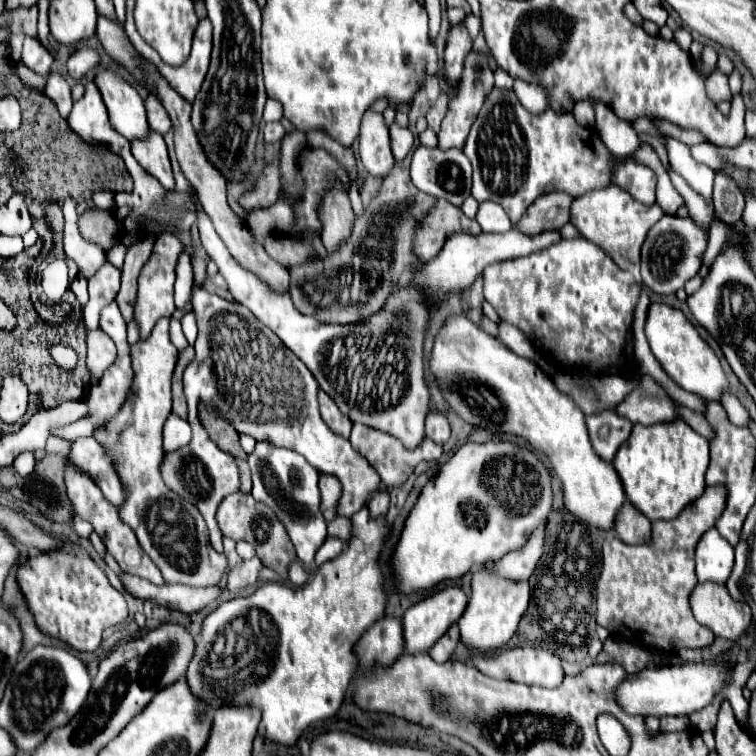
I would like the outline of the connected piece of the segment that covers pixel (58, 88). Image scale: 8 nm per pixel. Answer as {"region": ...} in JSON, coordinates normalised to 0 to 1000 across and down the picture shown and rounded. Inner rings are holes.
{"region":[[[66,97],[63,107],[61,107],[61,115],[58,115],[58,126],[66,128],[74,136],[79,152],[87,157],[90,149],[93,149],[93,144],[95,144],[93,112],[87,110],[87,104],[79,102],[79,99],[74,99],[74,97]]]}

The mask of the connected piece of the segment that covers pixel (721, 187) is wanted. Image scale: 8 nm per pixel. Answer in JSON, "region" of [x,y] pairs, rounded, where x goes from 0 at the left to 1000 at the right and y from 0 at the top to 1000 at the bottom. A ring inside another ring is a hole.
{"region":[[[958,229],[947,231],[944,239],[944,276],[947,276],[947,287],[958,295],[974,295],[981,290],[981,279],[984,279],[984,258],[976,250],[976,245],[971,245],[971,239],[966,239],[966,234],[960,234]]]}

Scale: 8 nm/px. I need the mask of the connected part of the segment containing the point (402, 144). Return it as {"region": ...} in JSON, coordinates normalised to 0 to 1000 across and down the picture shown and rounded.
{"region":[[[521,163],[521,165],[516,165],[516,187],[519,187],[519,202],[521,202],[524,213],[532,213],[548,192],[548,179],[542,171],[526,168]]]}

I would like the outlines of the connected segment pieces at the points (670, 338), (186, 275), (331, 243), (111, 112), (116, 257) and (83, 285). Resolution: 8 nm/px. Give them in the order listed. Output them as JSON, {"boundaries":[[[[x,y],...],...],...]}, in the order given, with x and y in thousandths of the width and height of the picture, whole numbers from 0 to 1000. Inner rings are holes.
{"boundaries":[[[[862,401],[854,422],[854,446],[865,472],[894,509],[899,509],[905,517],[926,522],[931,530],[955,530],[955,522],[963,517],[960,493],[942,459],[931,454],[931,448],[923,443],[902,411],[878,401]]],[[[243,332],[233,353],[233,377],[230,377],[230,403],[238,411],[251,398],[251,385],[254,385],[254,353],[251,351],[254,351],[251,337]]],[[[444,245],[429,263],[429,271],[423,276],[423,292],[429,298],[426,303],[426,321],[434,335],[442,335],[450,329],[452,321],[458,321],[468,303],[468,282],[463,274],[460,258],[452,253],[450,245]]],[[[130,91],[124,110],[138,128],[148,171],[167,181],[172,189],[190,187],[198,179],[198,168],[183,120],[161,102],[138,91]]],[[[153,321],[146,332],[140,332],[140,343],[146,351],[151,353],[161,353],[161,345],[164,345],[164,337],[167,337],[167,327],[161,321]]],[[[110,366],[101,368],[97,374],[93,376],[93,382],[98,386],[108,406],[111,406],[116,398],[115,369]]]]}

